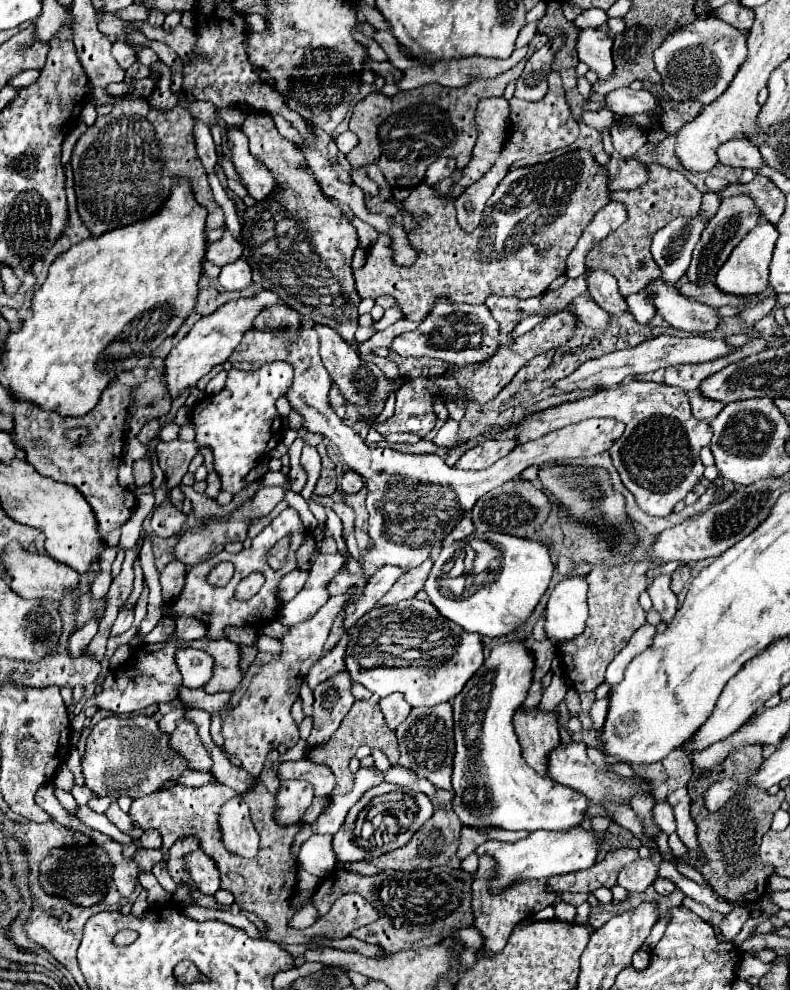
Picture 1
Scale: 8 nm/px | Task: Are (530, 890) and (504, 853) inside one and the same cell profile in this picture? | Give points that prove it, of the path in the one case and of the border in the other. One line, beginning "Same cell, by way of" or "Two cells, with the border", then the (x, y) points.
Two cells, with the border (499, 894), (502, 890), (506, 890), (508, 886), (515, 885), (516, 882), (524, 882), (524, 880), (547, 879)

